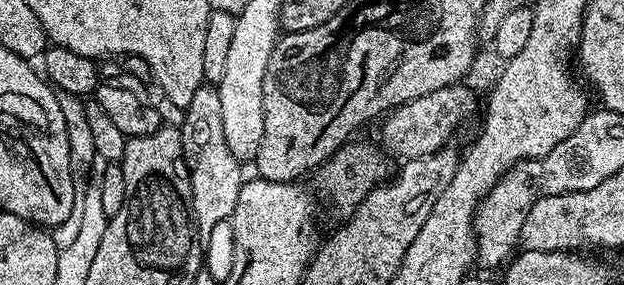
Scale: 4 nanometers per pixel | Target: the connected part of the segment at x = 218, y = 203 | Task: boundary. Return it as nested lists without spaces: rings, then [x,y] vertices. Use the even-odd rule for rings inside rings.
[[[204,84],[187,109],[182,110],[183,154],[191,180],[191,211],[200,234],[211,233],[218,221],[230,222],[237,195],[244,181],[239,170],[241,162],[225,144],[225,129],[221,127],[221,95],[218,88]]]

